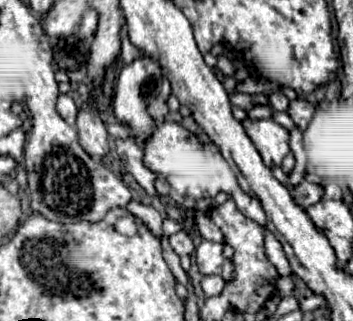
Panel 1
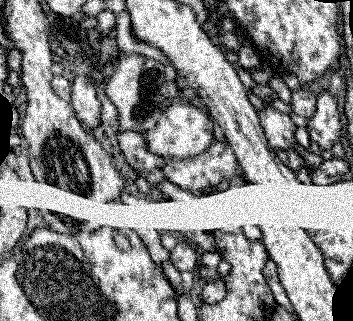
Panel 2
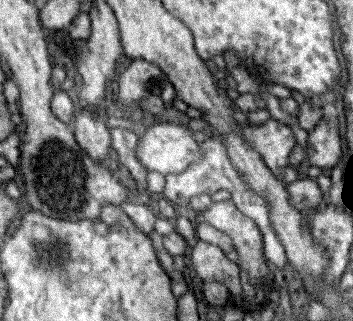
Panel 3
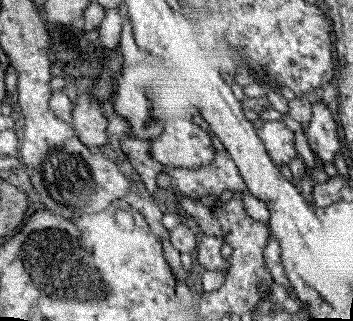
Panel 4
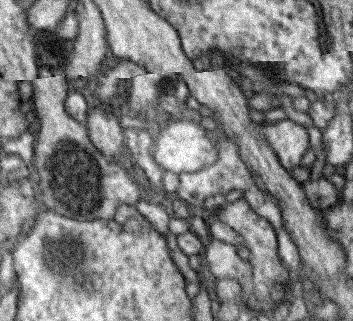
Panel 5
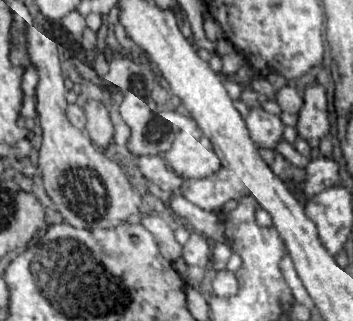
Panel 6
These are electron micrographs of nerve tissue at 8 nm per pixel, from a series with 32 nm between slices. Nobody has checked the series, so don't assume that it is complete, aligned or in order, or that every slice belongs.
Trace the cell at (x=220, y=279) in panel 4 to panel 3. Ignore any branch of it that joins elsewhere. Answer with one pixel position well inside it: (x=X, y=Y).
(x=217, y=296)

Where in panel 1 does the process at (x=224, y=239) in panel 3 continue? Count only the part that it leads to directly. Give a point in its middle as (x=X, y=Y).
(x=208, y=229)

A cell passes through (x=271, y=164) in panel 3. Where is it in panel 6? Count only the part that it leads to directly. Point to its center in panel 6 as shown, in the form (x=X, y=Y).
(x=266, y=131)

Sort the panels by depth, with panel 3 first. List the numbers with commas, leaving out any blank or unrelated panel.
3, 5, 1, 4, 2, 6

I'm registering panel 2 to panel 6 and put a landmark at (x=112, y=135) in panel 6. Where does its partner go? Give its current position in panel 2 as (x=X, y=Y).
(x=97, y=111)

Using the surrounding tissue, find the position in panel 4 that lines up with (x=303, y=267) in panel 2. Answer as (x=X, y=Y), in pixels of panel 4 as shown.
(x=307, y=248)

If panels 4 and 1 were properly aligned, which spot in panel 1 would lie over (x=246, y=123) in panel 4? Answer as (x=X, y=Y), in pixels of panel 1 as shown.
(x=238, y=121)

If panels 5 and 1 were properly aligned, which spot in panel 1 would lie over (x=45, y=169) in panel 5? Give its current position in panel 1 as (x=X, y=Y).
(x=32, y=171)

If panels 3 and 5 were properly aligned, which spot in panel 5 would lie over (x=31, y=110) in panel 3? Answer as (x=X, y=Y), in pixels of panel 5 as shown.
(x=45, y=109)

